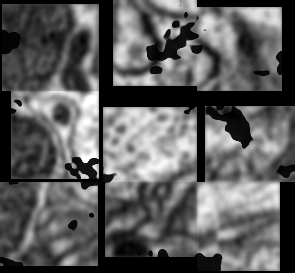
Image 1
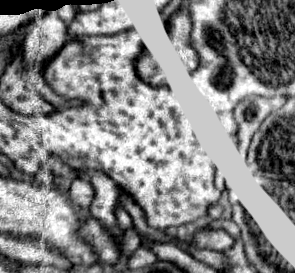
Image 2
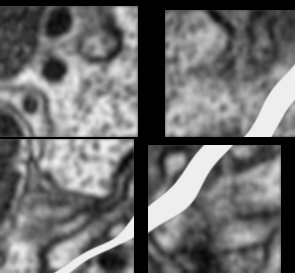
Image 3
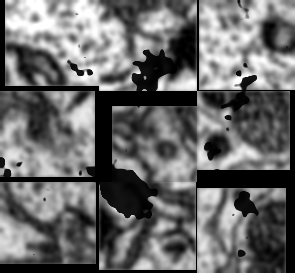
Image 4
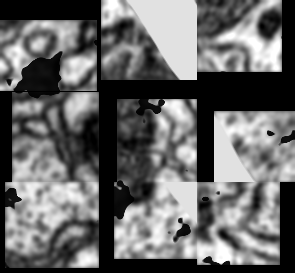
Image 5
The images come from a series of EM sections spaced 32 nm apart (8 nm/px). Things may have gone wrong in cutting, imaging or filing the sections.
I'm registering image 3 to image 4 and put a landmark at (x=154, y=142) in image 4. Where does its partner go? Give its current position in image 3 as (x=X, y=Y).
(x=40, y=223)

